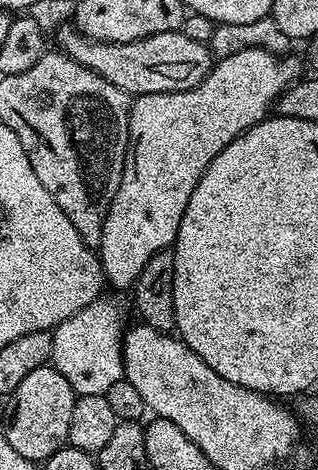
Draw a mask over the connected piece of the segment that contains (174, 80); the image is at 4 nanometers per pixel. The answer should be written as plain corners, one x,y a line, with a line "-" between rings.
75,23
64,24
56,32
59,51
74,62
94,70
106,82
133,97
159,92
181,92
198,86
212,71
214,56
209,45
195,41
185,32
163,32
134,42
92,40

